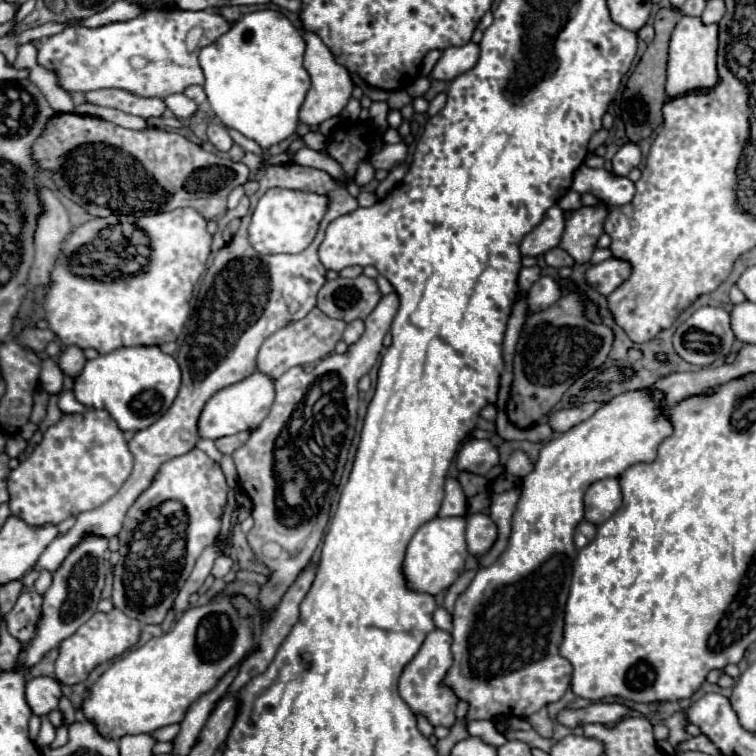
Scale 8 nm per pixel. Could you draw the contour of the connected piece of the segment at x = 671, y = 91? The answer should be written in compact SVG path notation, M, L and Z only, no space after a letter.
M683 15L681 21L677 23L673 35L671 35L671 45L669 45L669 65L667 65L667 95L669 97L679 97L683 93L691 91L707 91L711 89L717 81L717 37L719 25L705 25L701 17L689 17Z

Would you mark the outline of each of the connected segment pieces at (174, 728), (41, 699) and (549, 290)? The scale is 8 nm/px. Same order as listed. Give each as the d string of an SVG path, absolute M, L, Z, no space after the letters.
M173 723L173 725L165 725L163 729L157 729L155 731L155 739L157 741L173 741L179 733L179 723Z
M35 677L27 683L25 689L27 703L35 715L47 715L59 705L61 685L53 677Z
M541 277L533 287L529 289L529 311L535 313L535 309L545 309L547 305L553 305L561 297L561 287L553 277Z

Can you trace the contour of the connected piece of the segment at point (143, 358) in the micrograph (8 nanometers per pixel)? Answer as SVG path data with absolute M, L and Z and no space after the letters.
M119 347L107 355L99 355L85 363L83 373L75 379L73 393L79 403L93 409L105 409L115 421L121 431L141 431L153 425L165 411L173 405L177 391L181 385L181 371L177 361L163 353L159 347Z

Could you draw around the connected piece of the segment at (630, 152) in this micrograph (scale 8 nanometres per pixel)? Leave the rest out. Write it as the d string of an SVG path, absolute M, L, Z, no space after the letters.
M625 143L613 157L613 173L615 175L627 175L633 167L641 163L641 149L639 143Z

